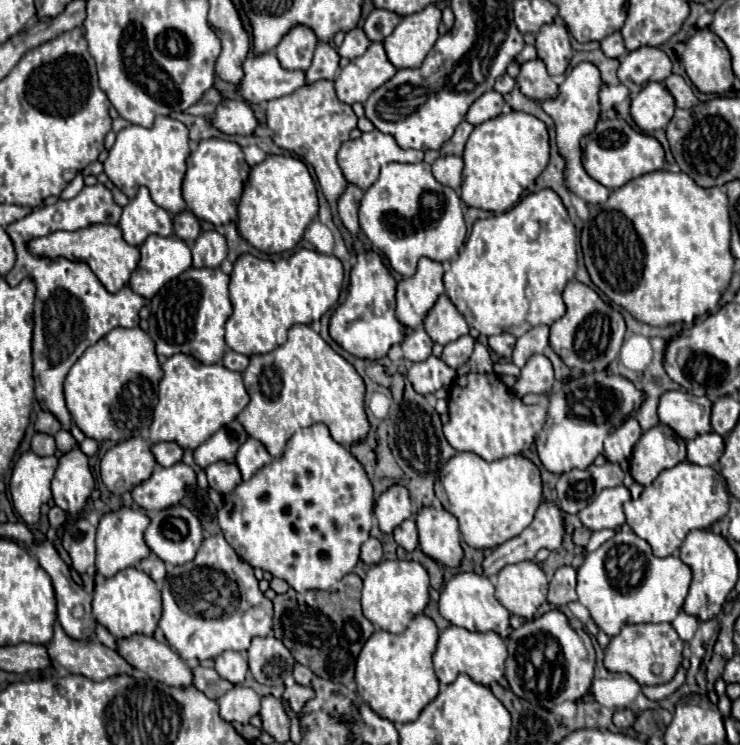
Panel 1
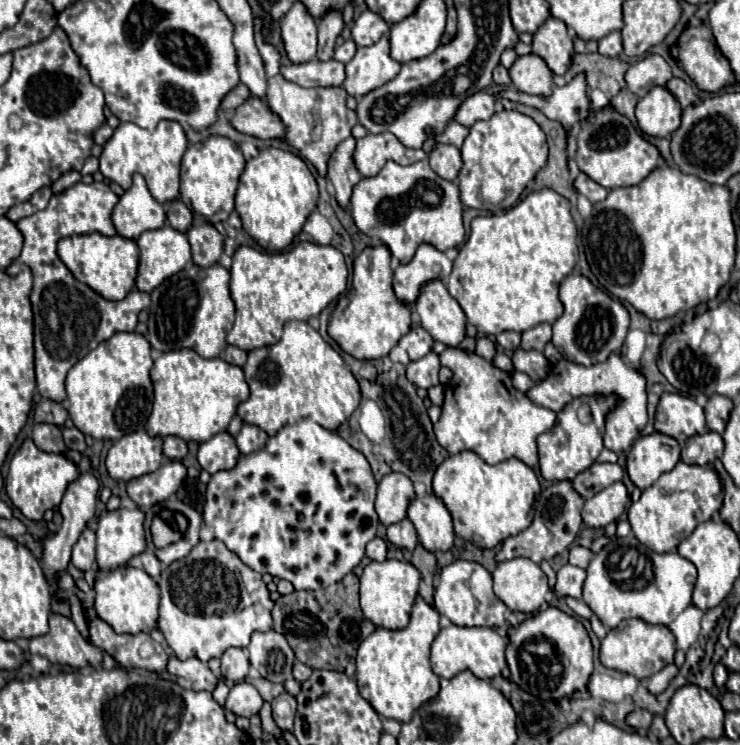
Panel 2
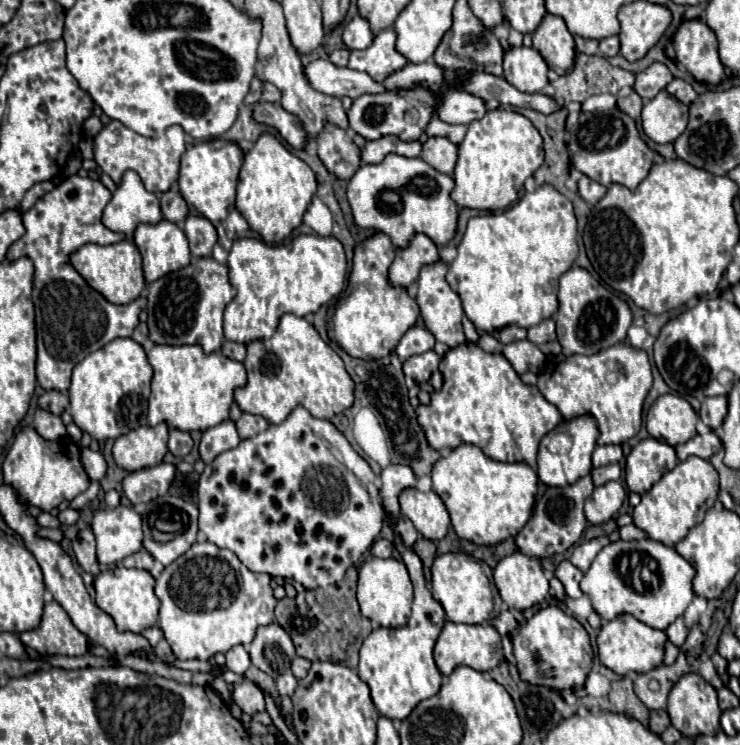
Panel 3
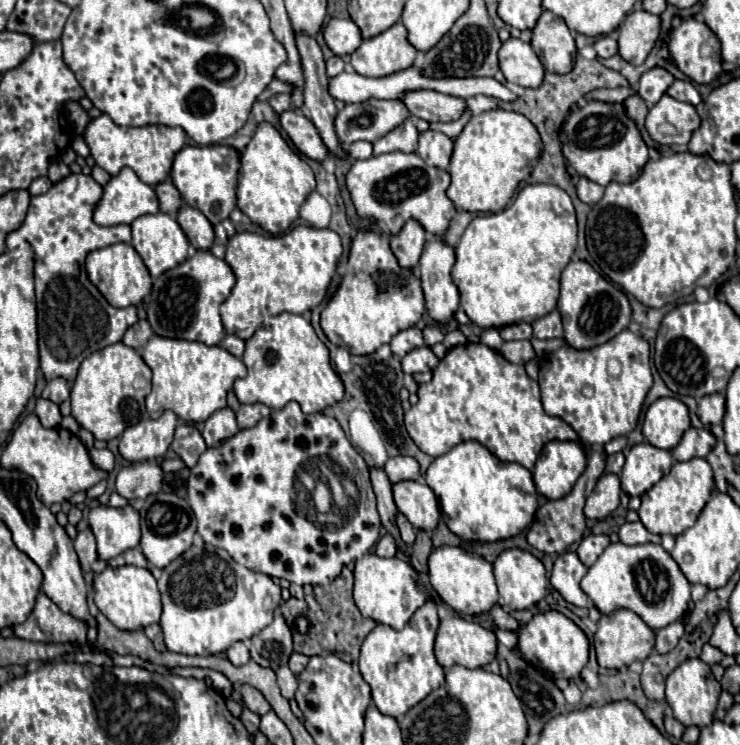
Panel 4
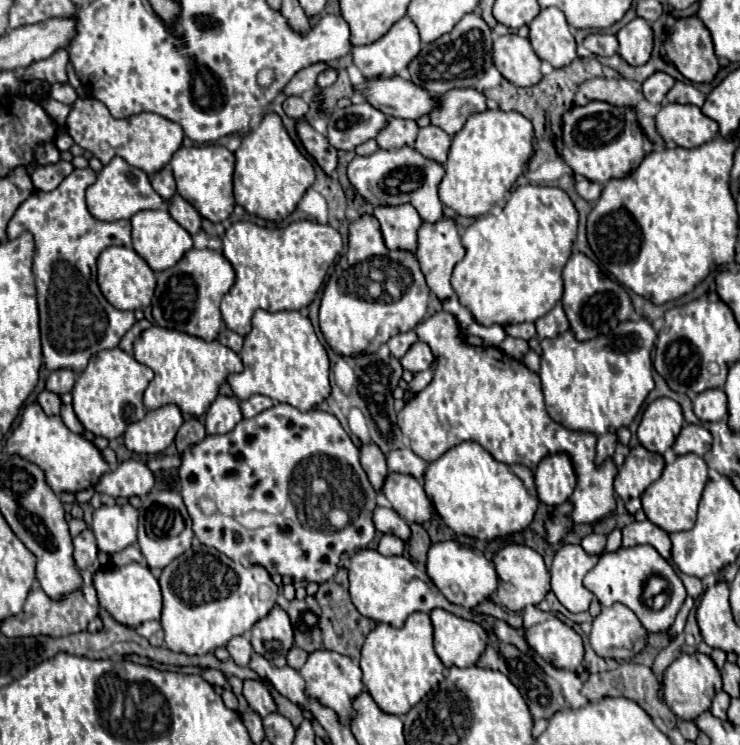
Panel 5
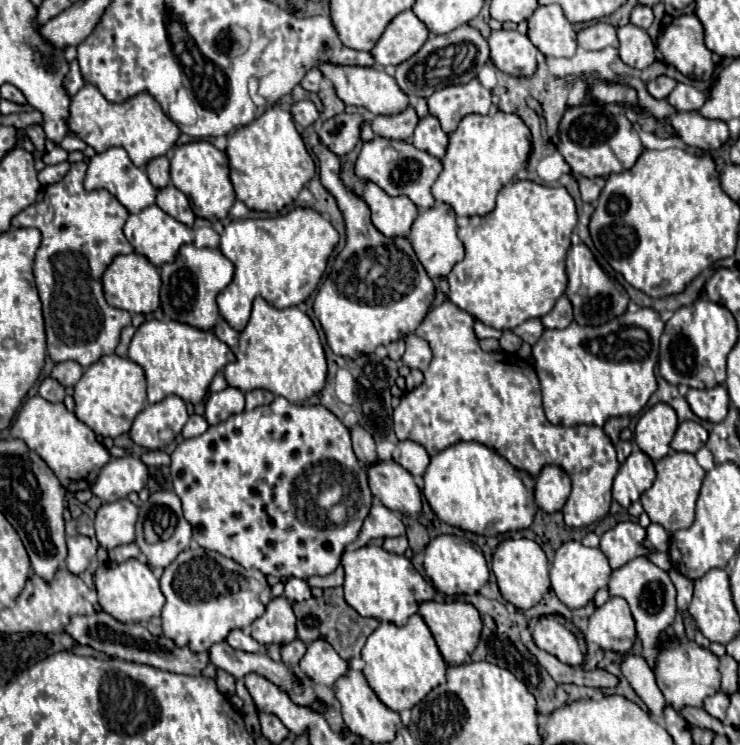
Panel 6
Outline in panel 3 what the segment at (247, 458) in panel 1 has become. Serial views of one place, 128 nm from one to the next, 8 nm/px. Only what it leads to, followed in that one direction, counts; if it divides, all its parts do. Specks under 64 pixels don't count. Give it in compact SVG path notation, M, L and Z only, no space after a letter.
M244 412L240 416L240 420L236 422L236 428L238 428L240 438L248 438L248 436L256 436L256 434L264 432L264 428L268 428L268 420L264 416Z

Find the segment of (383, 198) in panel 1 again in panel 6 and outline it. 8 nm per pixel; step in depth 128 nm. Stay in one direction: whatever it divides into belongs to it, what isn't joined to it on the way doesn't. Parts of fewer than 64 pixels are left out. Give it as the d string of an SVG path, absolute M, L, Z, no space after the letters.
M374 136L372 140L366 140L356 160L356 174L360 178L376 182L390 196L400 196L400 194L408 196L418 206L418 210L432 208L432 204L436 202L434 196L430 194L430 188L440 172L442 172L442 162L432 154L418 150L412 142L390 140L382 136Z

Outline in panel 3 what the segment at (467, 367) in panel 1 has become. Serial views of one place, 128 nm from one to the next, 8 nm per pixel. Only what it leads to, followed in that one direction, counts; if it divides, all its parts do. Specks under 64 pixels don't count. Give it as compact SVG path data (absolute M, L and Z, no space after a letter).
M482 334L478 344L486 350L486 352L502 352L502 344L498 338L494 338L492 334Z

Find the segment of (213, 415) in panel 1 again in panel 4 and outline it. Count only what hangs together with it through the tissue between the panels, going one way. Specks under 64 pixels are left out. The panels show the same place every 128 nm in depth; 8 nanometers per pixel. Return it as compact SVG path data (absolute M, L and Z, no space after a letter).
M154 334L142 348L142 360L152 370L152 392L146 396L146 410L158 418L164 410L172 410L180 420L196 424L204 422L212 412L226 406L226 392L236 378L246 376L244 362L220 346L164 338Z

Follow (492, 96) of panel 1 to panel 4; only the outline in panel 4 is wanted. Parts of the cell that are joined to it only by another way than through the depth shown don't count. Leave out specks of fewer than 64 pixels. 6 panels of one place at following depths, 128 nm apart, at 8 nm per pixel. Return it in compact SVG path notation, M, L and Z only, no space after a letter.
M408 90L400 96L410 116L428 122L448 122L456 120L466 108L466 102L456 96L448 96L436 90Z

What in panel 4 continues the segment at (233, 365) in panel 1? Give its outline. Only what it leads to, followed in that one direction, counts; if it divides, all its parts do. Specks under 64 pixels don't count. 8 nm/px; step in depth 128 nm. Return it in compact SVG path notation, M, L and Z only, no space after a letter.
M226 334L224 336L224 340L220 342L220 346L224 348L224 350L228 350L230 354L234 354L234 356L242 356L242 352L244 352L244 340L240 340L238 336L232 336L232 334Z

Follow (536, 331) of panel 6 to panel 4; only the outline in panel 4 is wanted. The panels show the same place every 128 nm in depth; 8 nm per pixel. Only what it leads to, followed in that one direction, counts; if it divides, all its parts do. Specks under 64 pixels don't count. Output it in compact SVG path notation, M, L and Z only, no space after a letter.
M518 322L500 328L500 336L504 340L530 340L532 338L532 326L528 322Z

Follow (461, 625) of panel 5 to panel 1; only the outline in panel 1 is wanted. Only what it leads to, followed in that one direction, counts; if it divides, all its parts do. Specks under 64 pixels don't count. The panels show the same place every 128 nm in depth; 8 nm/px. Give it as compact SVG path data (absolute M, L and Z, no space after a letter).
M448 626L440 632L438 646L434 652L434 670L442 684L450 684L458 674L466 672L474 682L488 686L490 682L498 682L504 676L504 660L506 660L506 644L496 632L470 632L466 628Z

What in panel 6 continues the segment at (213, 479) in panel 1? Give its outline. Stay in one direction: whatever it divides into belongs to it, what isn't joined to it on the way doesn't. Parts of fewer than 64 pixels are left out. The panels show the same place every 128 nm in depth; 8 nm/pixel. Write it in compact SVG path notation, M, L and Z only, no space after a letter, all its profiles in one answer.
M228 386L222 392L210 392L206 396L206 420L208 424L218 424L220 420L226 420L232 412L244 410L244 392Z

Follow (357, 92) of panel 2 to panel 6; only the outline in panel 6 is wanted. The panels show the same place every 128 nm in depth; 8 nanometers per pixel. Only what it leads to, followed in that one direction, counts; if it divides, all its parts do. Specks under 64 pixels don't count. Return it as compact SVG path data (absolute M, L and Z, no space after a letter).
M412 10L400 12L384 30L382 38L374 46L372 54L376 56L376 64L380 66L398 66L408 56L414 56L422 44L426 42L430 30L428 26L416 18Z

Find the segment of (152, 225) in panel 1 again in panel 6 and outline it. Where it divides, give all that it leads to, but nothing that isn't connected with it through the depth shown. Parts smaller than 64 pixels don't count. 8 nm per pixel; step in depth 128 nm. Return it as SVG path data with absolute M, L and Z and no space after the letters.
M108 148L106 152L96 154L94 158L90 158L86 178L84 178L84 188L86 190L106 188L110 194L114 194L118 198L120 204L124 204L128 208L128 212L140 212L140 208L146 208L148 204L154 204L156 192L158 192L150 184L146 172L132 164L132 160L128 158L124 148Z

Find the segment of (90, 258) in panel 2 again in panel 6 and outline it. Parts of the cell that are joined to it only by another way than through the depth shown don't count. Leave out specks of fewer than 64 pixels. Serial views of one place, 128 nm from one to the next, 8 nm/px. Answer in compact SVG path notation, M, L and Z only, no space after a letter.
M140 254L116 256L102 276L104 294L110 306L128 310L130 314L150 314L160 306L160 274L158 268Z

